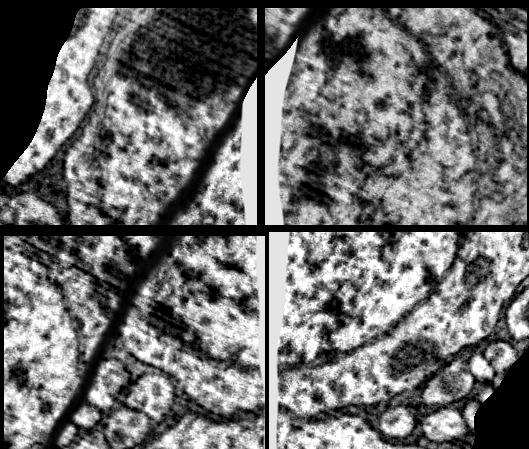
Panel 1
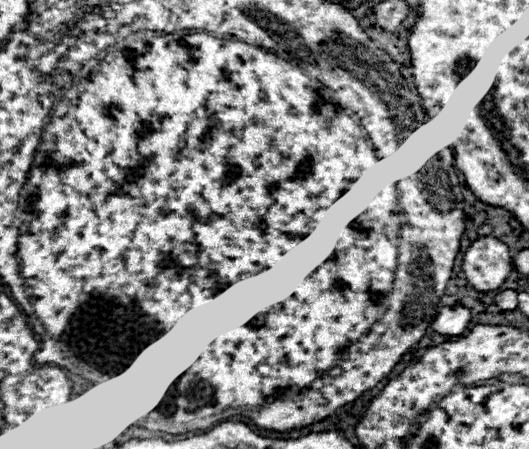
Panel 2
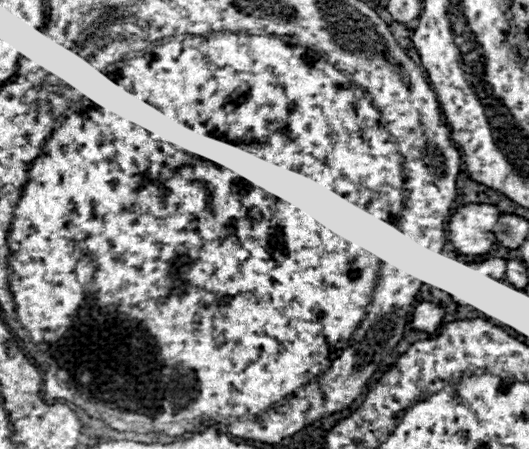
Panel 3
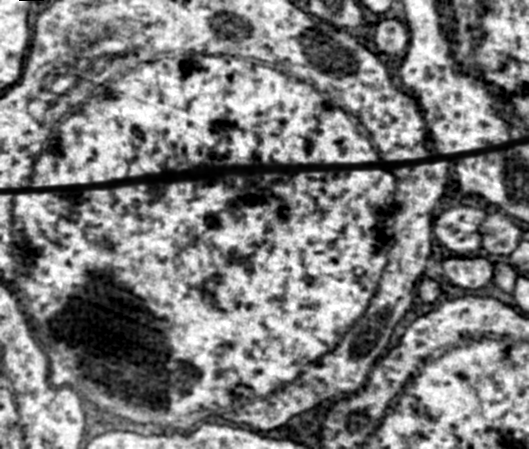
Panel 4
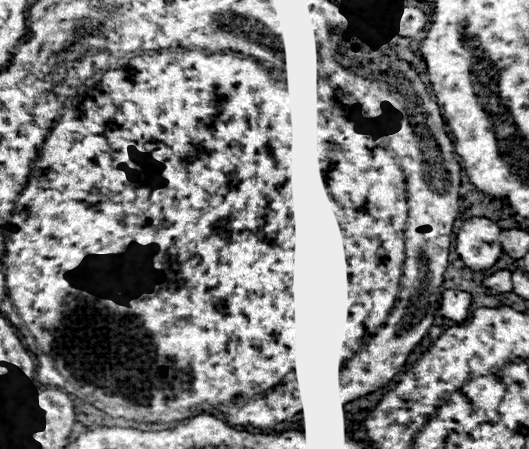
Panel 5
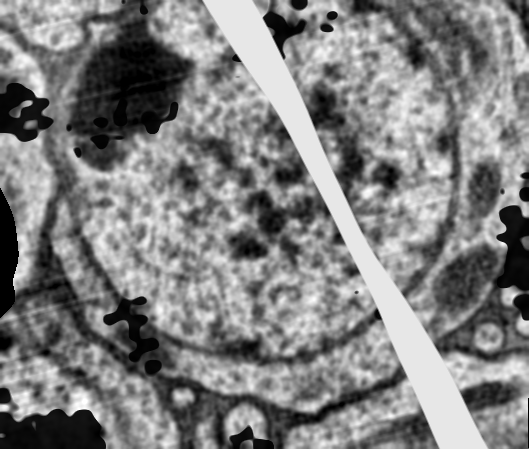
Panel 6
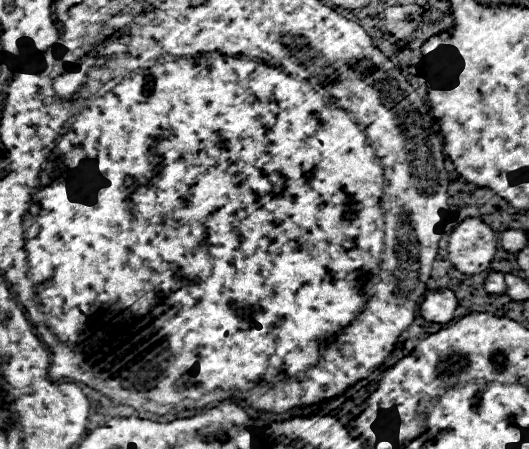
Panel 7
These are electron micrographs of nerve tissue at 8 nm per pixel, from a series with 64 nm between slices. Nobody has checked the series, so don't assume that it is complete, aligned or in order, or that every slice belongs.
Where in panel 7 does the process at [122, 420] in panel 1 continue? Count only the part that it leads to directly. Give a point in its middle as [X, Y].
[513, 241]

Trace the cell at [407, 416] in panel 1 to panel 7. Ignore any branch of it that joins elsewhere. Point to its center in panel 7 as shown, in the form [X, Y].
[400, 21]

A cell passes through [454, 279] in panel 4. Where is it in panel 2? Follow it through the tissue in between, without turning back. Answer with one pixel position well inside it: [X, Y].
[507, 301]

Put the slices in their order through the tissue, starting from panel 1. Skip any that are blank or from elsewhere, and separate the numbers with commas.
1, 4, 6, 3, 5, 2, 7

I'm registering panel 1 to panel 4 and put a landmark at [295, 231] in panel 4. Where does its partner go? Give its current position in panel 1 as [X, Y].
[201, 240]

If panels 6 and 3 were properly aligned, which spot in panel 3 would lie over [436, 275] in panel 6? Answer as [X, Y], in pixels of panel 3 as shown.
[339, 51]

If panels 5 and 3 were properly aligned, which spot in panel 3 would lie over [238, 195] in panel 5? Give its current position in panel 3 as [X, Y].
[241, 202]

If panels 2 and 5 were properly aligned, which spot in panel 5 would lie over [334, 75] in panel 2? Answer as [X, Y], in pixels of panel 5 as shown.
[354, 84]

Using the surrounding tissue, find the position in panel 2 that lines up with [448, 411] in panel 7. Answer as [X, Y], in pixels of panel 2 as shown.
[454, 418]

